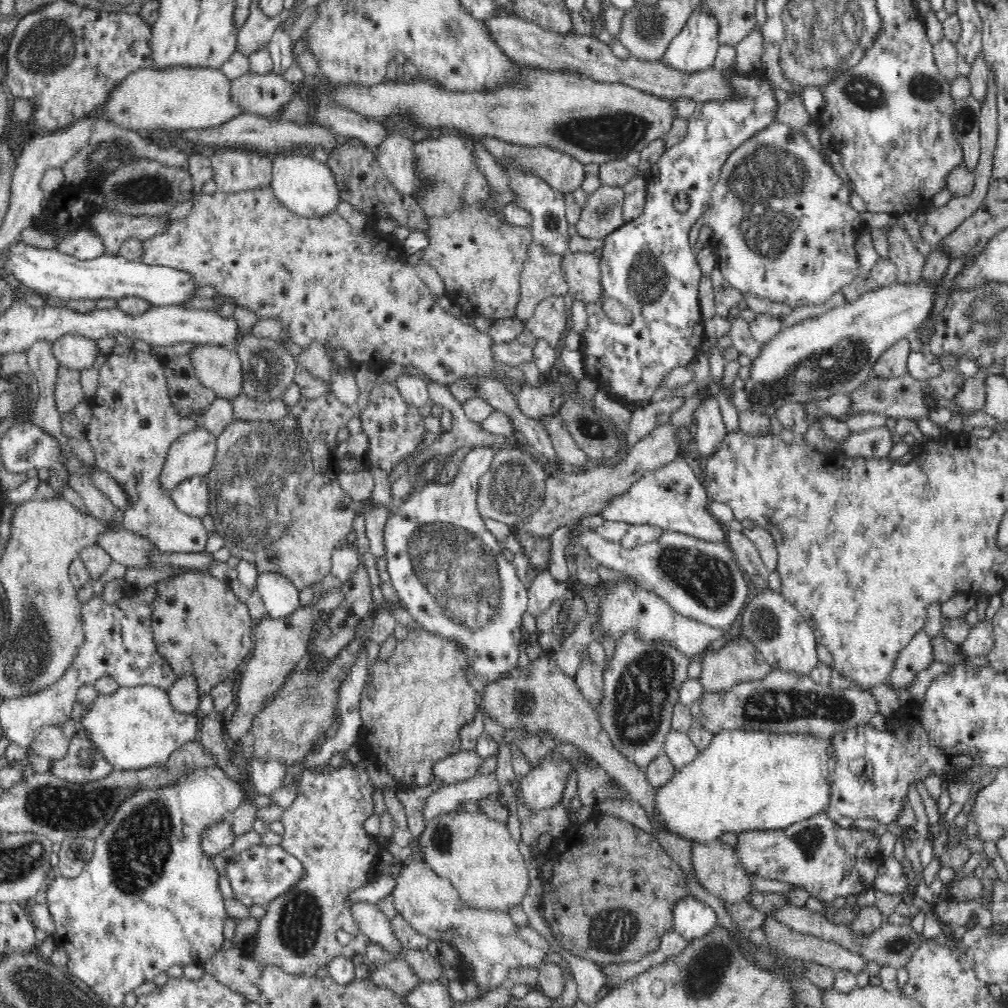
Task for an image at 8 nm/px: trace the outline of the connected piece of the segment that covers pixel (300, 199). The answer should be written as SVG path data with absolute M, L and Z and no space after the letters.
M279 153L272 156L272 180L274 196L293 213L304 217L318 217L337 210L340 189L327 163L320 163L312 156L297 153L292 156Z

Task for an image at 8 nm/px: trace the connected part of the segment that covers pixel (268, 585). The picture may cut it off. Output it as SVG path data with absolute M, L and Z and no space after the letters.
M259 573L257 587L267 617L285 617L300 608L300 594L296 586L282 573Z

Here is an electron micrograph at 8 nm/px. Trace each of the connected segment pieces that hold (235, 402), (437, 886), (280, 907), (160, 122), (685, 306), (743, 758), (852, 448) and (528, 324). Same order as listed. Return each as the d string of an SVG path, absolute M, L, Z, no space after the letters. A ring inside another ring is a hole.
M240 394L231 399L233 418L238 420L273 422L288 414L288 407L282 399L269 401L256 400L250 396Z
M410 859L398 868L396 875L396 885L390 893L396 912L428 939L448 941L460 953L461 959L457 961L461 961L472 981L484 992L508 984L509 970L539 968L547 962L547 954L553 952L536 930L516 925L509 913L466 905L452 883L438 876L424 860Z
M348 763L345 766L338 768L324 768L319 772L315 772L310 769L306 769L302 773L301 782L299 784L299 794L296 797L296 800L290 805L290 808L284 810L281 816L281 822L284 826L284 834L282 834L282 839L280 846L286 851L289 852L292 856L295 856L304 867L304 874L302 878L288 891L283 895L278 896L274 900L271 900L265 908L265 915L262 917L260 922L260 928L253 937L253 941L249 943L246 953L249 953L250 959L258 961L262 967L276 966L286 974L290 975L315 975L318 969L325 968L327 965L337 957L348 957L348 958L357 958L358 956L366 955L366 947L372 944L372 941L362 933L362 930L358 927L356 919L352 912L352 902L348 901L348 894L352 894L354 890L358 888L364 888L373 878L376 877L375 869L380 860L380 852L382 850L381 843L378 842L378 839L368 835L364 831L364 820L370 818L374 814L374 784L370 777L368 777L368 772L359 766Z
M177 66L167 69L154 69L152 67L139 68L117 84L117 87L110 92L108 100L96 110L96 119L110 121L111 124L133 131L146 128L164 128L170 130L185 131L188 129L207 129L217 127L234 120L236 116L246 114L242 107L236 105L230 99L230 79L221 71L215 68L185 67Z
M729 71L729 82L733 86L733 92L735 95L732 100L720 100L718 102L704 102L704 104L697 104L696 111L690 118L688 118L688 128L686 136L677 145L668 146L664 151L664 154L655 162L644 175L646 181L646 202L644 208L642 208L642 214L636 218L636 220L630 220L622 224L618 230L610 232L608 236L604 236L605 244L602 249L602 256L599 259L600 265L600 283L602 283L602 297L610 297L626 306L632 313L632 320L625 325L612 323L606 320L605 309L602 307L601 302L594 302L592 304L585 304L586 311L588 311L588 326L586 326L586 332L582 332L581 335L581 352L583 356L584 369L586 369L586 379L590 379L596 383L599 390L602 390L610 397L620 401L624 405L630 404L631 408L641 407L642 404L648 402L652 394L656 392L656 388L661 386L664 375L676 367L691 367L694 361L693 358L701 351L701 344L706 339L703 325L703 316L701 313L701 306L699 303L699 280L701 279L700 267L698 266L698 260L693 254L693 249L690 248L690 242L688 241L688 234L692 230L692 226L696 224L696 220L706 214L711 204L711 192L716 182L718 182L718 176L720 176L721 168L724 166L728 156L734 152L740 146L744 144L746 140L752 138L755 134L758 134L761 130L764 130L766 126L770 126L775 123L777 118L777 111L779 104L776 98L772 95L772 90L775 89L774 84L763 74L763 71L752 71L749 73L738 73L738 71ZM686 193L690 199L690 207L686 212L680 213L674 209L674 198L677 194Z
M736 730L723 731L718 735L714 735L714 739L704 749L699 751L696 758L687 764L684 768L676 770L674 776L663 785L655 788L655 814L657 814L657 822L669 830L672 834L677 834L682 838L692 842L703 842L704 844L712 844L720 839L721 834L726 832L734 832L738 835L740 832L748 832L750 830L782 830L788 828L790 824L796 824L806 820L815 814L826 810L830 804L830 785L829 785L829 768L832 737L828 739L819 737L818 739L812 735L789 734L789 733L770 733L768 731L752 731L752 730Z
M883 425L849 435L840 447L847 457L888 457L893 446L890 431Z
M552 295L538 303L534 314L525 322L525 328L538 339L557 348L561 345L568 324L566 302L563 295Z

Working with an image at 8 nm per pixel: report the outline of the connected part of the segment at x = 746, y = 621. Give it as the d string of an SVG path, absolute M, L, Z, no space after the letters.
M767 589L754 590L754 595L739 612L740 636L748 639L773 669L809 676L818 664L816 637L810 625L781 593Z

